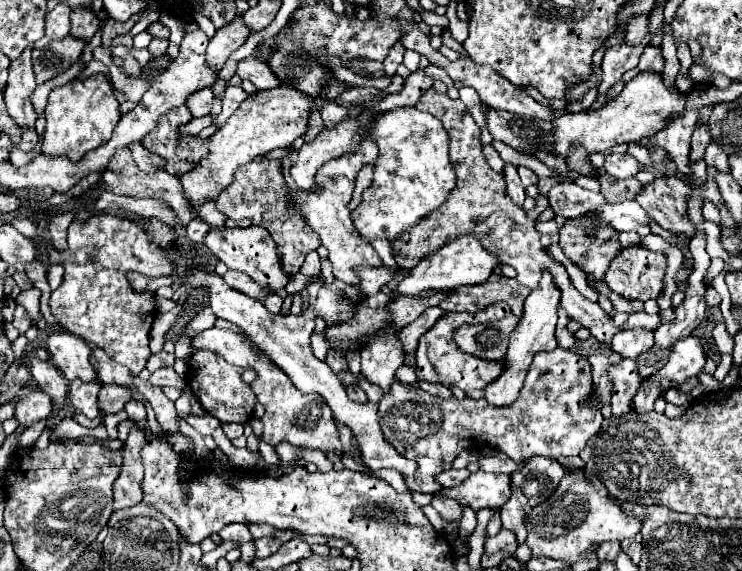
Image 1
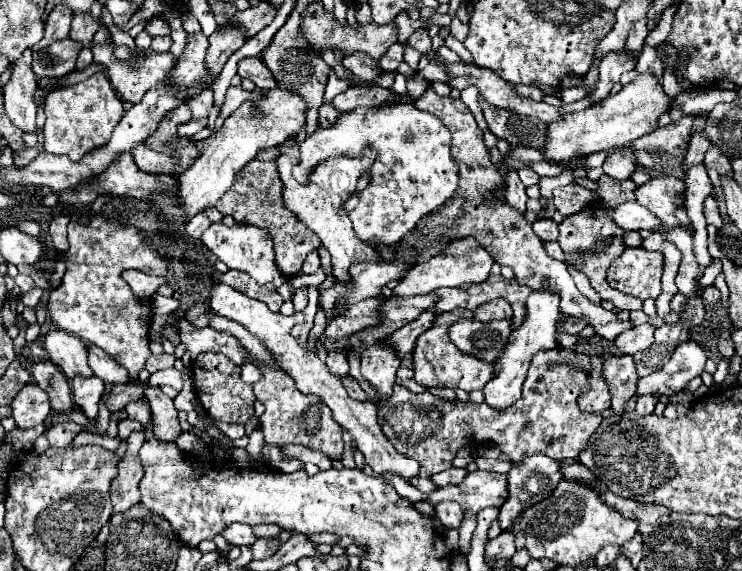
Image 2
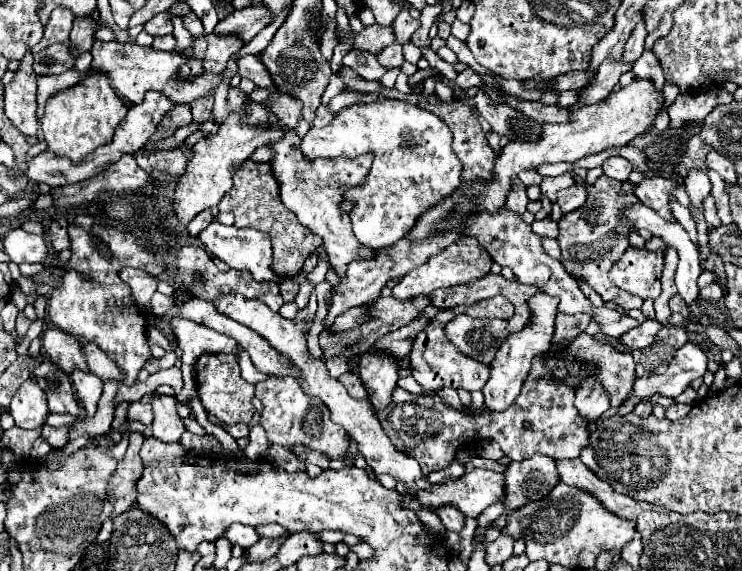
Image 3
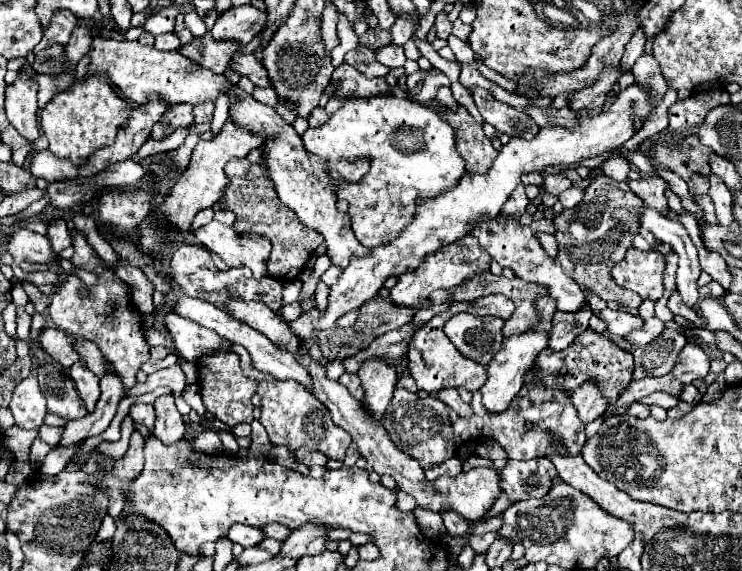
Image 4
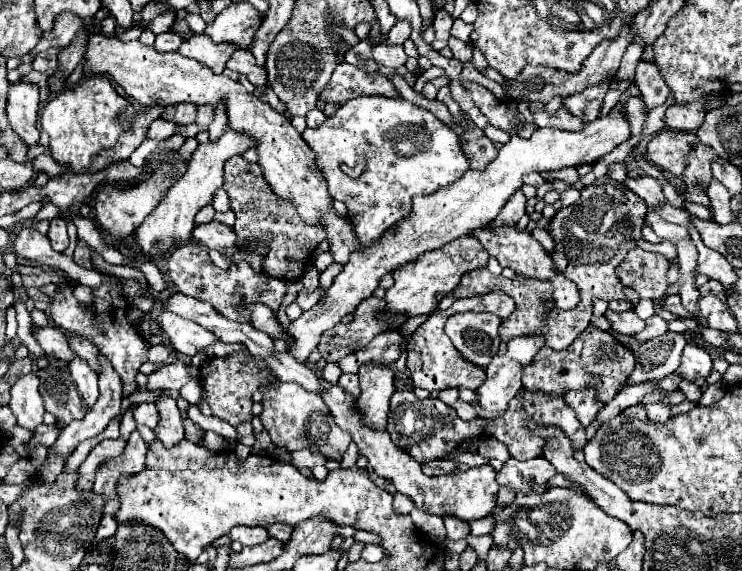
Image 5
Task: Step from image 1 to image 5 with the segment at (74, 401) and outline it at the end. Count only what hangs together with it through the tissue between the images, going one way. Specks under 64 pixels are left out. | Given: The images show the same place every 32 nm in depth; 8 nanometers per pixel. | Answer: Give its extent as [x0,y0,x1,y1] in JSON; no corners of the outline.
[68,358,98,408]

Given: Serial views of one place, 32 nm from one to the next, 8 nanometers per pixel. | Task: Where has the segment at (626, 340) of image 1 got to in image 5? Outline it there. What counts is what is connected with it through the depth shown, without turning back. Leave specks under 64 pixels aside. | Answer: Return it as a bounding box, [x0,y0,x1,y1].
[632,316,668,344]

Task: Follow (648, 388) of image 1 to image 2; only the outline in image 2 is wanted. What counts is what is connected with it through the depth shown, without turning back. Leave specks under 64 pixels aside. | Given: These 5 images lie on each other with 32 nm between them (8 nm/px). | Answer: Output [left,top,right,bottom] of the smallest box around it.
[635,393,658,416]

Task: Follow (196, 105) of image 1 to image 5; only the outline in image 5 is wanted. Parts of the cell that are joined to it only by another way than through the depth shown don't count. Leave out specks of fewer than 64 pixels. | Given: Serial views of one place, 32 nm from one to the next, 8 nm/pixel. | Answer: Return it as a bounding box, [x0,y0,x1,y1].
[196,104,214,126]

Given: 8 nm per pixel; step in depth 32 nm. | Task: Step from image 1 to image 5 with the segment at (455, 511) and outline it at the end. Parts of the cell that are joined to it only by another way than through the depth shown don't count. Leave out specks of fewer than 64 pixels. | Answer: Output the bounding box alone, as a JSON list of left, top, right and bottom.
[444,516,470,540]

